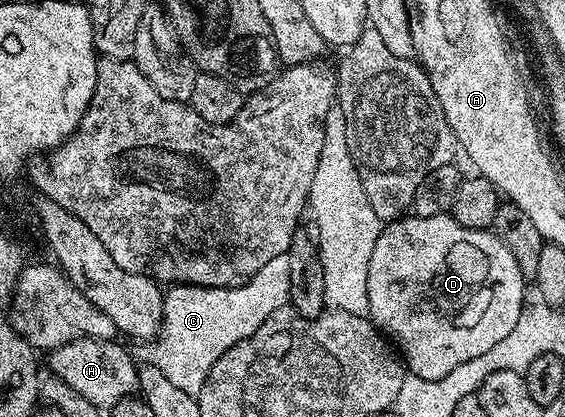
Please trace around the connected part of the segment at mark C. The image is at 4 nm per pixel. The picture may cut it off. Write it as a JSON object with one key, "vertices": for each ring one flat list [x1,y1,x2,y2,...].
{"vertices":[[287,254,276,256,273,260,270,260,265,267,260,268,250,278,246,285,222,289,189,286,187,284,173,285,164,294,163,320,160,322,157,337,150,343,139,345,142,347,137,351,135,350,135,359,158,368,174,388,179,388,187,395,197,397,201,392,201,386,205,382,210,368,214,366,217,360,234,344,240,343,244,338,248,338,256,332,274,312,289,305,289,294,290,260]]}

